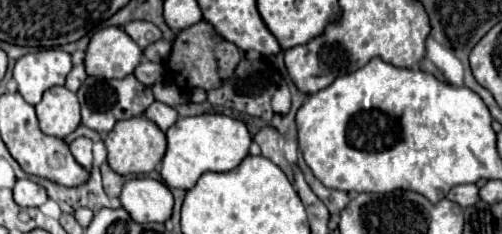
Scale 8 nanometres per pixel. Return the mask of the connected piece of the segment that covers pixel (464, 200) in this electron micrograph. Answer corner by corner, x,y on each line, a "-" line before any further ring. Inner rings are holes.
475,184
455,186
455,188
447,194
447,198
449,198
451,202
457,202
457,204
459,204
459,206
463,206
463,208
473,206
475,202
479,202
479,200
481,200
481,198
479,198
479,188
477,188

